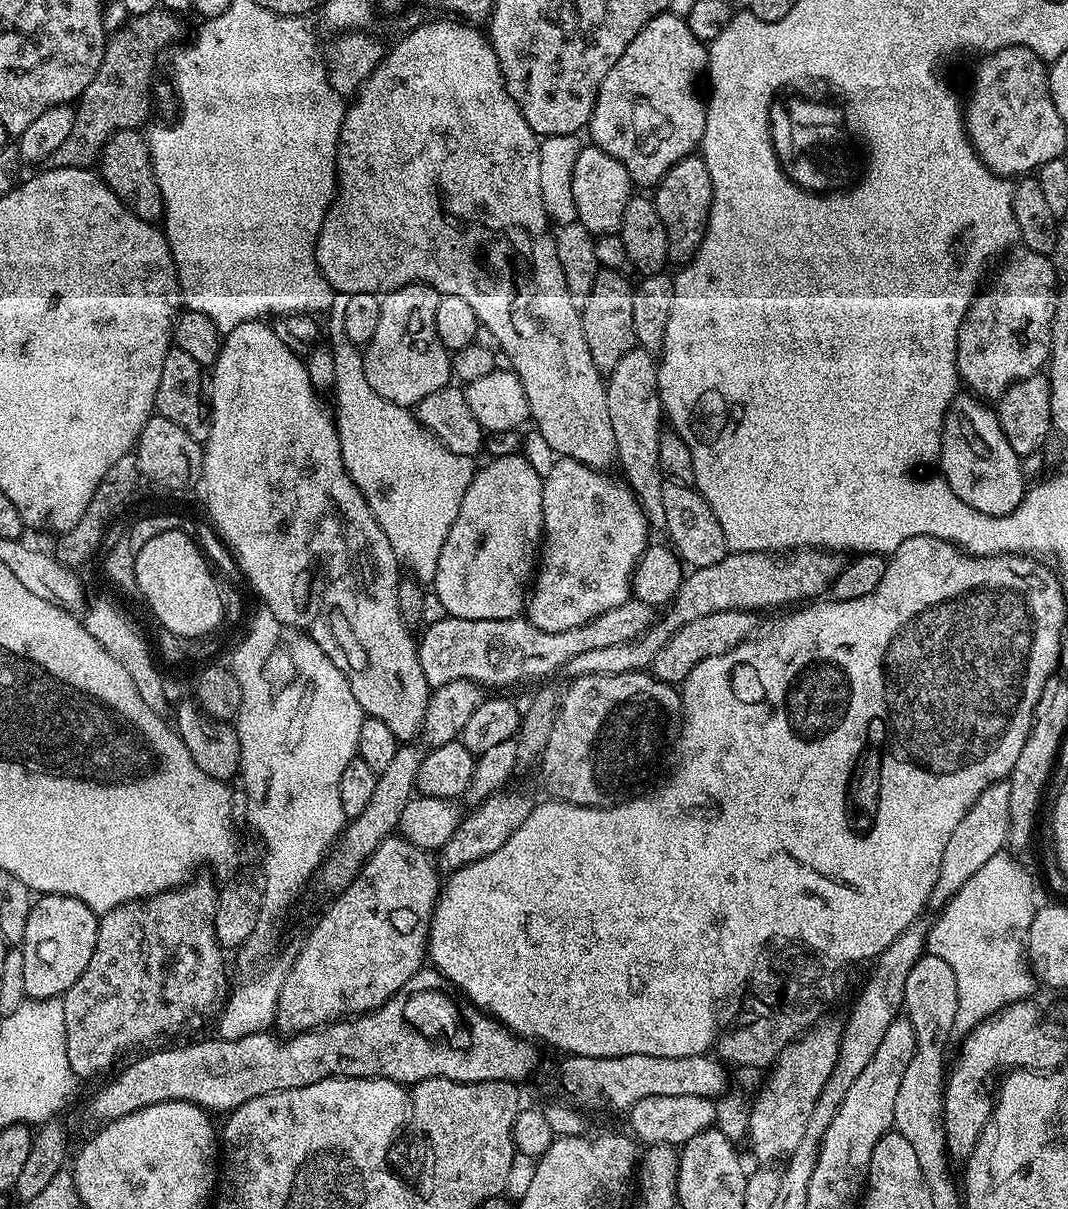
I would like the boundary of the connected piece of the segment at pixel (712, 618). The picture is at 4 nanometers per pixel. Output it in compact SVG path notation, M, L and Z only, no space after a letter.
M726 610L718 614L706 614L706 618L694 618L694 622L686 622L686 626L677 630L668 639L666 646L662 646L658 654L654 654L651 675L673 686L683 685L684 679L690 674L690 670L694 670L694 666L698 666L698 662L711 656L726 654L749 639L757 631L756 620L753 613Z

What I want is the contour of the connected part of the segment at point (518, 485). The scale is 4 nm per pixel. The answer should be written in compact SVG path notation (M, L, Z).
M527 455L489 459L487 463L485 468L477 467L442 554L438 554L434 591L442 598L447 615L471 620L514 620L525 611L526 593L542 548L544 482L530 466Z

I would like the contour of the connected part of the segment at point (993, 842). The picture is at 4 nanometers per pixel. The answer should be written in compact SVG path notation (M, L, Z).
M1003 779L986 786L982 794L978 794L974 806L966 810L966 818L962 818L954 834L950 834L950 842L946 842L946 850L942 850L942 866L938 870L938 878L932 891L930 904L933 909L943 908L949 898L962 890L966 878L970 878L974 870L979 870L985 862L990 862L990 858L1005 851L1009 826L1010 786L1007 779Z

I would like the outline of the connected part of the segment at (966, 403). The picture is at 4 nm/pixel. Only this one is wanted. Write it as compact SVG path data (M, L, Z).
M971 394L953 397L944 416L938 461L938 471L950 490L954 490L966 506L974 506L974 510L982 514L1005 516L1018 507L1026 491L1020 464L1021 457L1010 450L1010 442L1006 442L1006 434L1002 434L995 411L983 399Z

